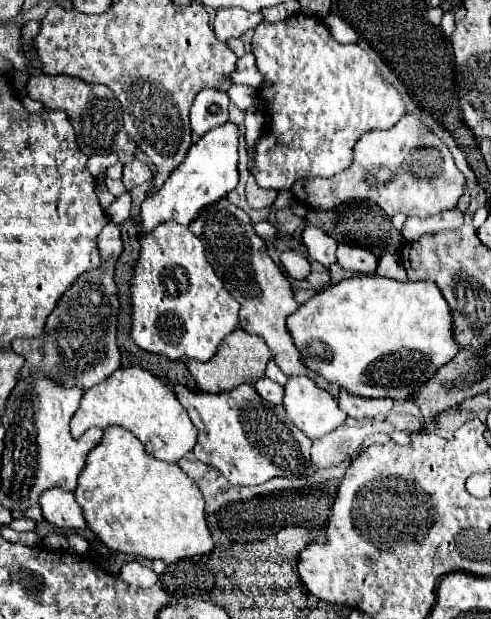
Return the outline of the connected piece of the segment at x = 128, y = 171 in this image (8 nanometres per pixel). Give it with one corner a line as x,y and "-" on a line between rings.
133,159
131,163
127,163
123,167
123,183
127,189
133,189
145,181
151,181
153,179
153,171
149,169
147,163
139,161
139,159

